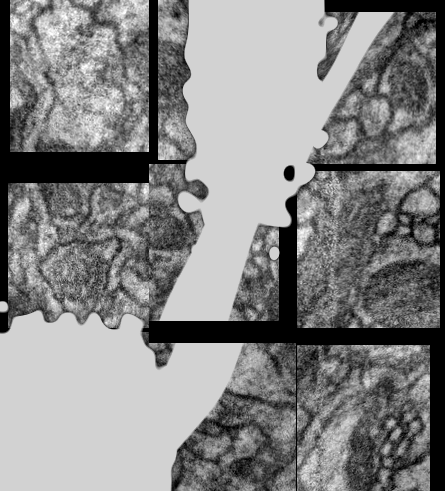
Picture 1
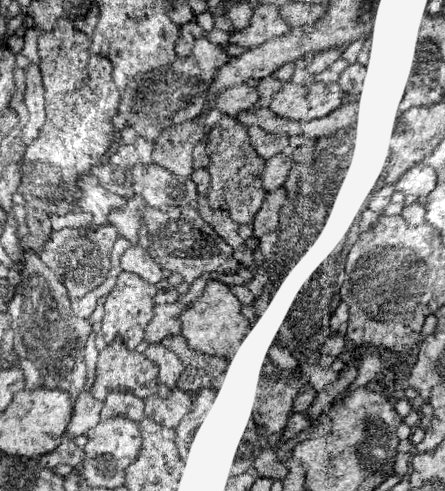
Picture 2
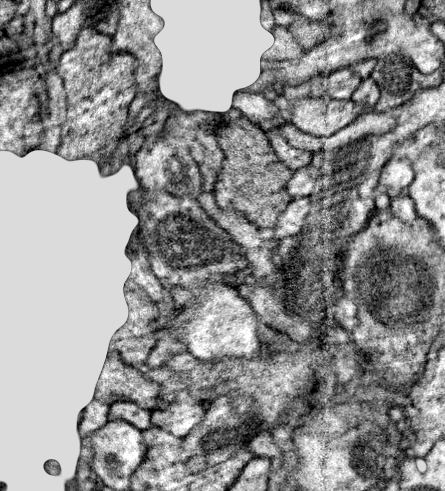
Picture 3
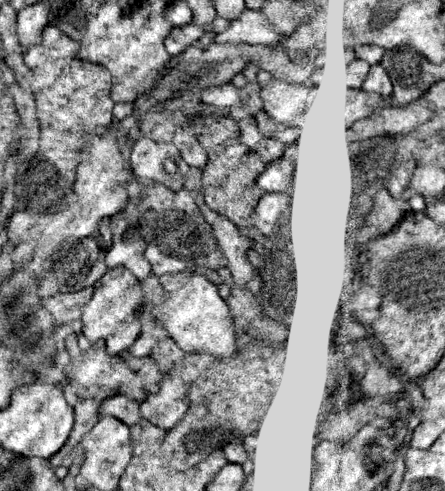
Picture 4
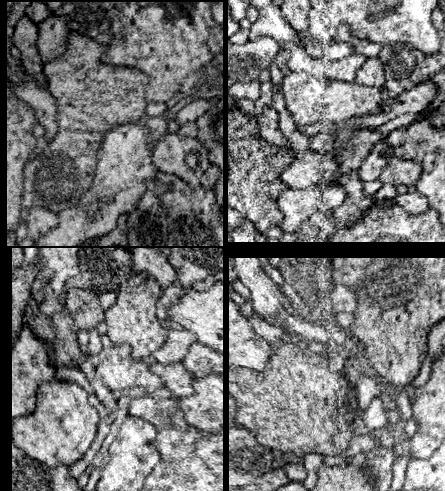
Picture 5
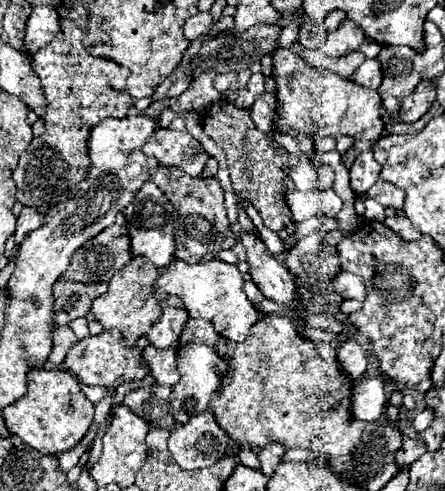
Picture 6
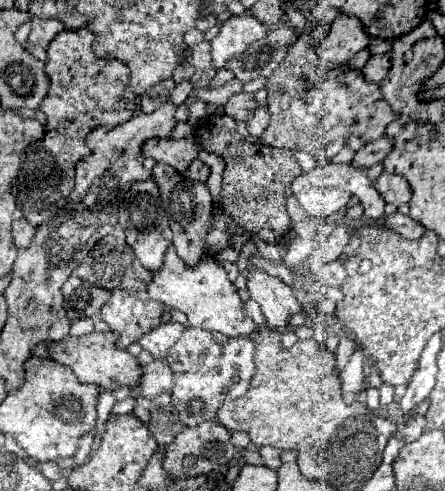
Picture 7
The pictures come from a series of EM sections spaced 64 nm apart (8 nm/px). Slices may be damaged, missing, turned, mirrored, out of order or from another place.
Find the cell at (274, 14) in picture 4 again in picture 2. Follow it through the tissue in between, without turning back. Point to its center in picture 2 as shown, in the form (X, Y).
(299, 15)

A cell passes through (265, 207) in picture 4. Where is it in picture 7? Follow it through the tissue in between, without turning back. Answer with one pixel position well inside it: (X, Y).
(317, 203)

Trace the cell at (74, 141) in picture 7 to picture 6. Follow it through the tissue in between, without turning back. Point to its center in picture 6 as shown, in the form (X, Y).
(82, 89)

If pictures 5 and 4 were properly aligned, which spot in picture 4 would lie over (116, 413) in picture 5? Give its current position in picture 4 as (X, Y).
(92, 411)

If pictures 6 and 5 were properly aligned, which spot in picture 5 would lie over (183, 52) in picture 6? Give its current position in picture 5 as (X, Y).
(203, 61)

